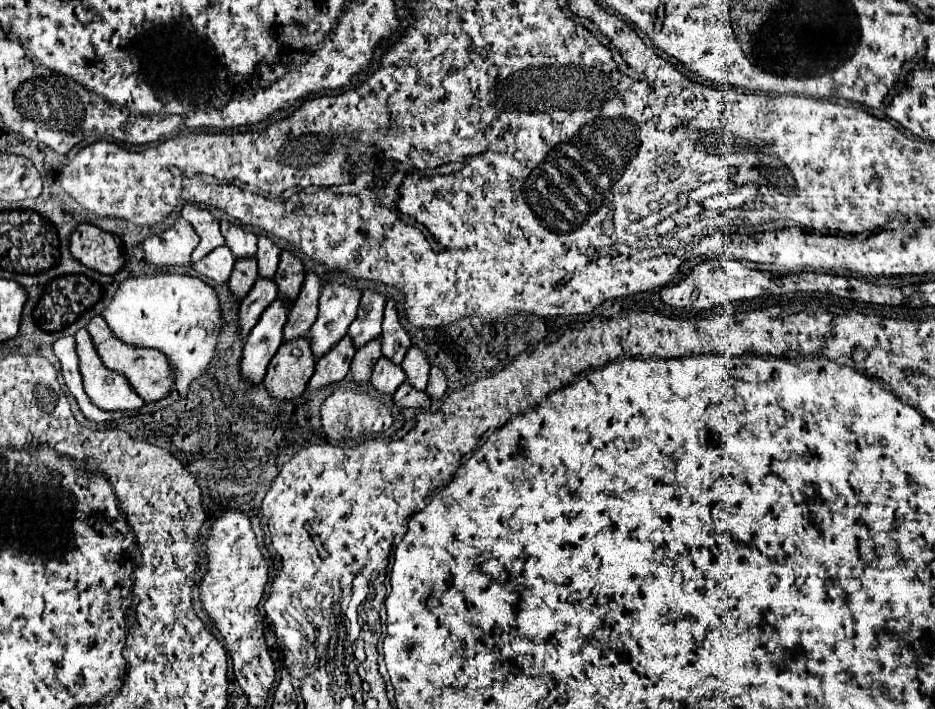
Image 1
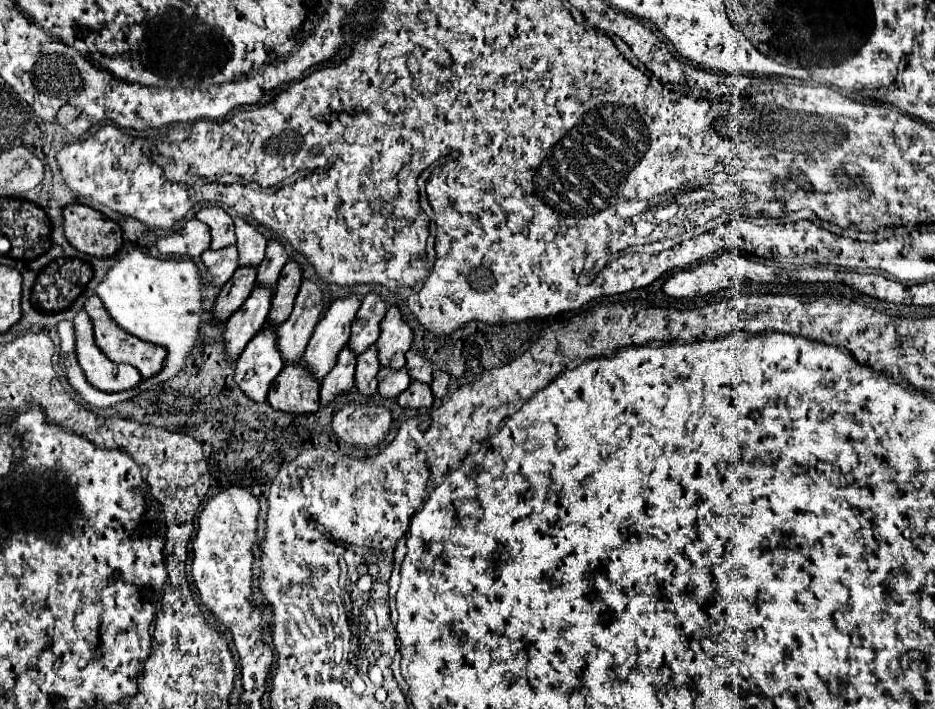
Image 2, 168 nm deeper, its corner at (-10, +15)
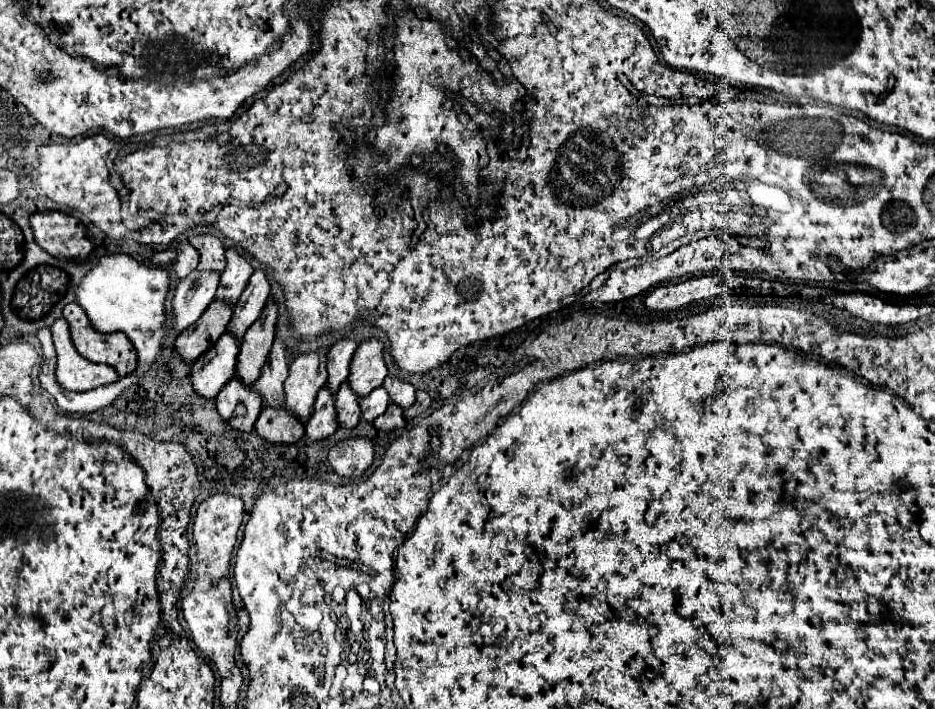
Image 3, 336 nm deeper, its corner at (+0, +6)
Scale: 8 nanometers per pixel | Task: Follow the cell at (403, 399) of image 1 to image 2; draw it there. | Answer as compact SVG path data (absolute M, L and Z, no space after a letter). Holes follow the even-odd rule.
M412 381L408 385L408 389L396 397L396 401L402 407L430 407L434 403L434 395L432 395L430 385L420 383L420 381Z

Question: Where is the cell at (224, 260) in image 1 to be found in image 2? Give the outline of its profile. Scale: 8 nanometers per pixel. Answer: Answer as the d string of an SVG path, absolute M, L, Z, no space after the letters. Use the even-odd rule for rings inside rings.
M228 245L218 251L208 249L202 253L202 261L208 267L210 275L214 277L212 279L214 285L222 287L238 269L238 249L236 249L236 245Z

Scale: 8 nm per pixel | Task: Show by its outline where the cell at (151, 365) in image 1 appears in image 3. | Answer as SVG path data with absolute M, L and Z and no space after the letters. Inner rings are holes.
M76 302L66 304L62 314L68 320L72 344L80 356L88 358L90 362L108 364L120 376L126 376L136 368L136 350L126 334L102 334L92 330L86 312Z

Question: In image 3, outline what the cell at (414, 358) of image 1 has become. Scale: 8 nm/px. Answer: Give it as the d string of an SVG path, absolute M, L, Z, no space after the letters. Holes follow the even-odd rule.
M388 376L382 386L386 388L386 392L390 396L390 402L400 406L400 408L404 408L404 410L410 408L414 404L414 400L416 400L414 386L404 382L404 380L400 380L400 378L396 378L396 376Z

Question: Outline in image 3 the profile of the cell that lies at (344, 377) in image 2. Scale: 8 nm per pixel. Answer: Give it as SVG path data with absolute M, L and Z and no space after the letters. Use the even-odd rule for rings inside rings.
M322 388L314 404L314 414L306 422L306 436L312 440L324 440L332 436L336 428L338 428L338 422L336 422L336 410L334 410L334 396L328 392L328 388Z

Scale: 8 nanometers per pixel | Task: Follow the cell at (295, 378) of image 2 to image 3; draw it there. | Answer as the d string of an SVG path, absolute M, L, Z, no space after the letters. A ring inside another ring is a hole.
M264 406L256 422L256 432L270 444L296 444L304 436L304 426L286 408L270 410Z

